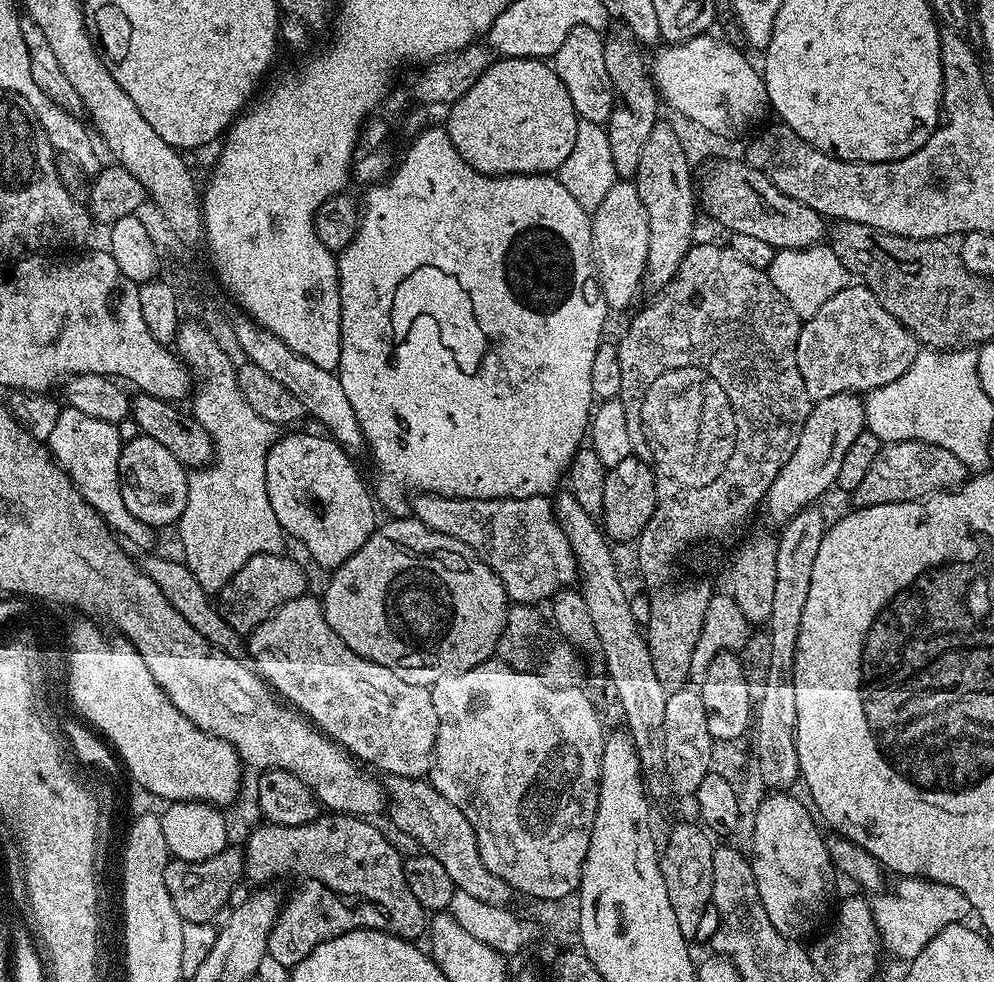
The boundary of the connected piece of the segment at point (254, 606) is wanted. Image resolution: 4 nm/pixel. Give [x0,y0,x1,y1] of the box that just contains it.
[218,554,309,634]

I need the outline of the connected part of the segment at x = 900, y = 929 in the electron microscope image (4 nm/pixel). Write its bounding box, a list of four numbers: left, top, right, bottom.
[871,878,973,962]

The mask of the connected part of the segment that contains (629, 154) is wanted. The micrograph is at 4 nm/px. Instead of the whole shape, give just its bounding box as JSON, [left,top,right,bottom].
[604,34,658,178]

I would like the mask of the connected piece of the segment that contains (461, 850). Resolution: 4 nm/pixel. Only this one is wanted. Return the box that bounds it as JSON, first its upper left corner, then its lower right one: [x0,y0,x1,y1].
[382,775,514,908]

